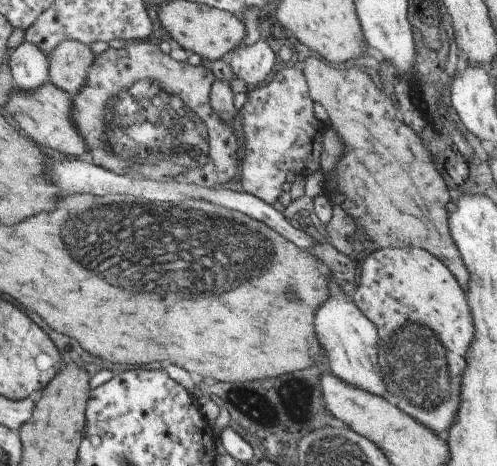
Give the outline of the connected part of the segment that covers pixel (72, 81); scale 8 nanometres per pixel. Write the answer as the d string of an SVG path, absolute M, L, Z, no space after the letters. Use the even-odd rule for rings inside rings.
M67 40L51 54L51 82L73 96L86 85L97 55L85 42Z

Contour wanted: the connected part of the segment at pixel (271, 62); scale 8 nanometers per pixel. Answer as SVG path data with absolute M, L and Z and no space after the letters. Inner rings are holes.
M259 40L253 45L242 45L233 52L231 60L234 72L243 78L249 90L257 88L270 78L278 62L278 52L268 40Z

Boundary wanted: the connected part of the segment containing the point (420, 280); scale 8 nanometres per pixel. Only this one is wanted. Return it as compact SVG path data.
M418 247L381 248L359 263L358 275L361 278L353 294L354 303L376 325L383 344L378 352L383 379L389 390L389 396L384 398L445 440L458 410L461 376L467 365L465 354L474 336L466 293L439 258Z

